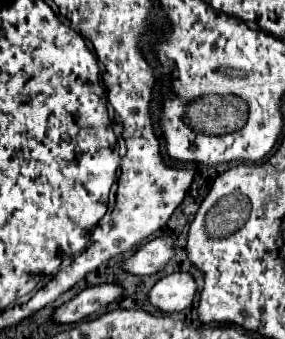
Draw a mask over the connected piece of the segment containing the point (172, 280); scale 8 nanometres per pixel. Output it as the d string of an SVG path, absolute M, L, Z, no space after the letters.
M174 272L160 278L148 294L150 304L158 306L162 312L182 312L188 308L196 294L194 276L188 272Z

